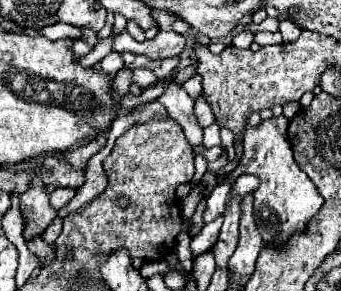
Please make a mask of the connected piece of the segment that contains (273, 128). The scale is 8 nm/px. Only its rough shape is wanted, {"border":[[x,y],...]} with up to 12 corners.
{"border":[[285,117],[247,127],[239,173],[265,245],[283,249],[323,207]]}

